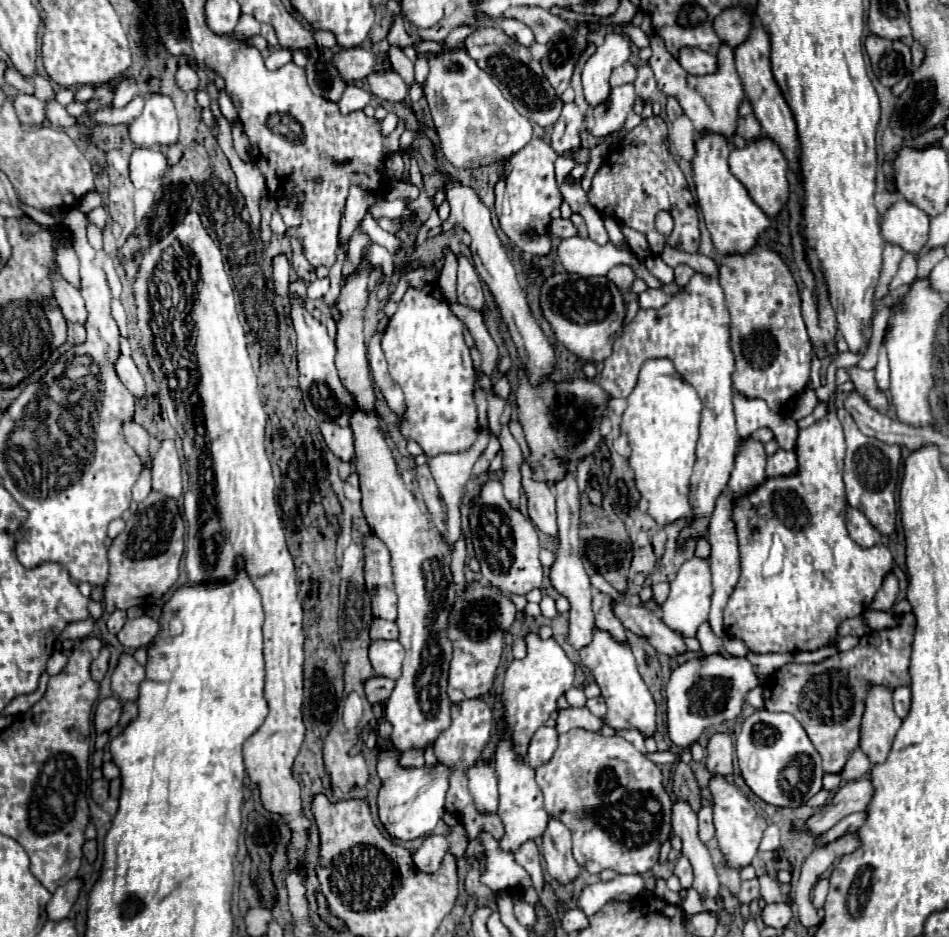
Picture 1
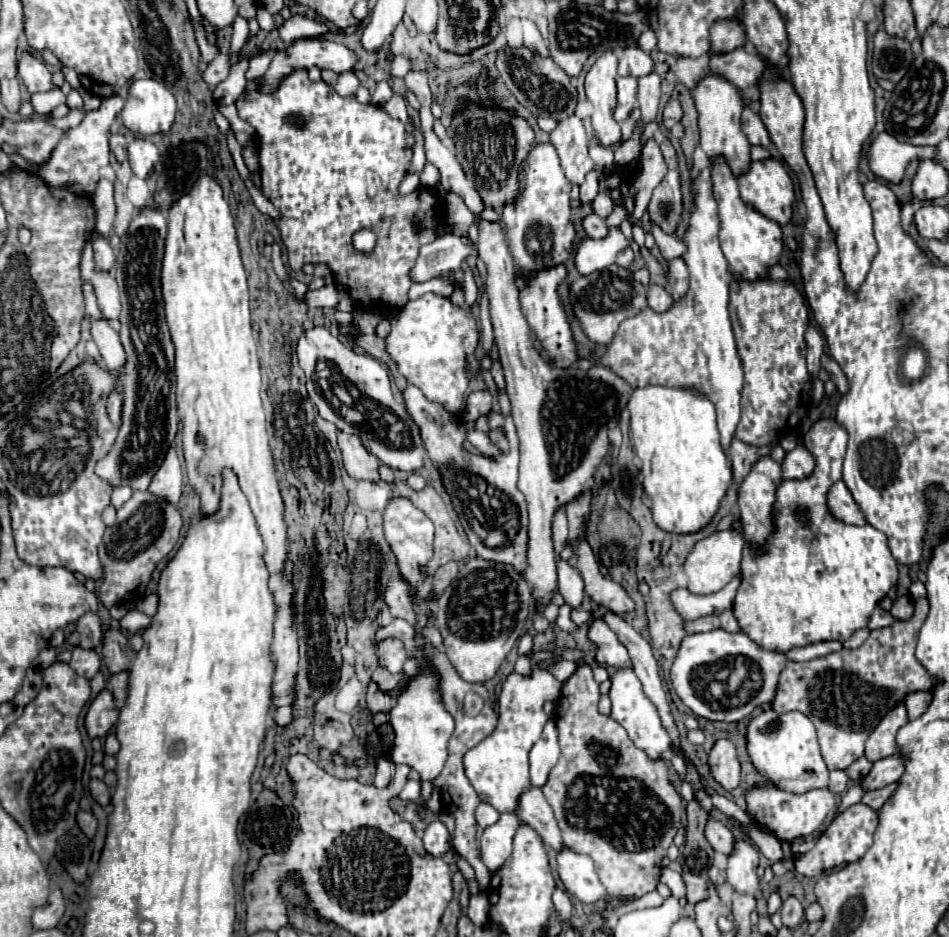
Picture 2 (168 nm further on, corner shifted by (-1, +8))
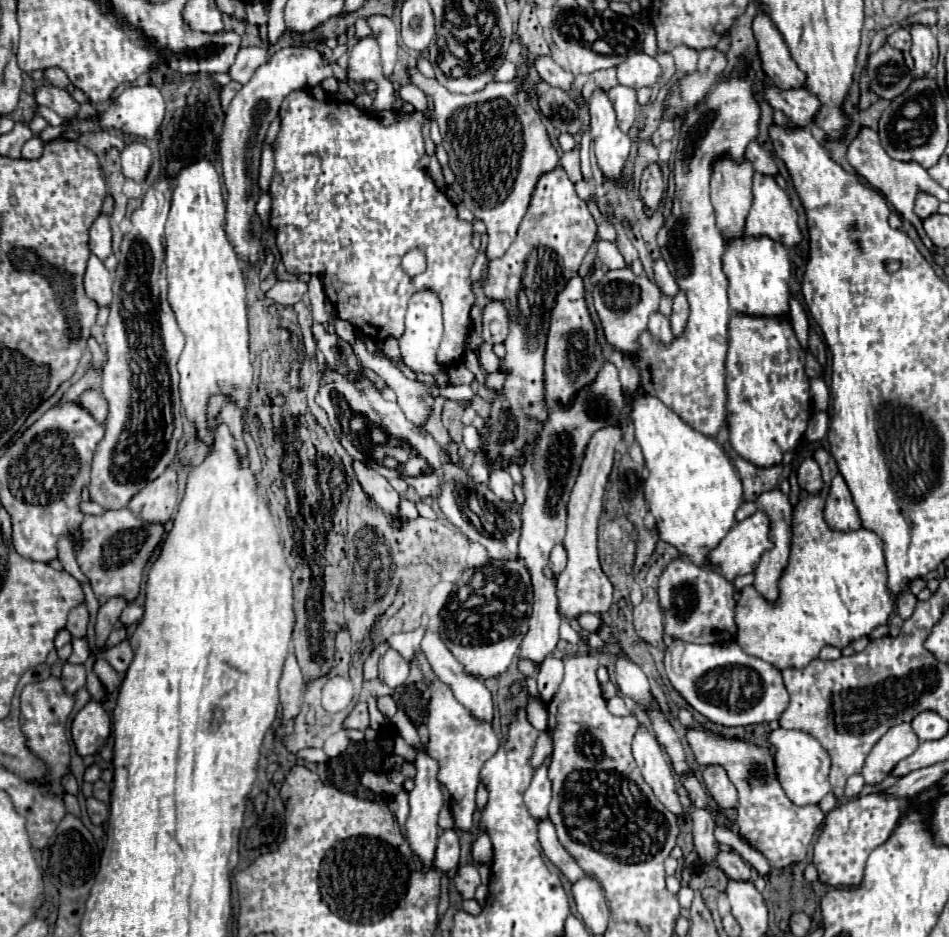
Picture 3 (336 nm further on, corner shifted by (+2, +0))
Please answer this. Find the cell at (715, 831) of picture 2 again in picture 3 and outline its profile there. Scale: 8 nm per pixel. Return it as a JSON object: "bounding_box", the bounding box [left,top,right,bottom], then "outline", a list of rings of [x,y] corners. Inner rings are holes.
{"bounding_box":[716,852,752,882],"outline":[[[720,852],[718,860],[716,860],[718,868],[724,870],[728,874],[730,880],[738,880],[738,882],[746,882],[752,878],[752,868],[748,862],[744,862],[736,852]]]}

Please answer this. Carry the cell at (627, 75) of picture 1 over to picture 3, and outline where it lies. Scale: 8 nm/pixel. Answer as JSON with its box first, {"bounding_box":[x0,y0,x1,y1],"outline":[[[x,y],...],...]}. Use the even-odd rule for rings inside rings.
{"bounding_box":[616,52,662,90],"outline":[[[638,52],[638,54],[632,54],[630,58],[626,58],[626,62],[622,62],[616,70],[618,70],[620,84],[640,90],[640,88],[652,88],[658,80],[662,68],[656,62],[656,58],[652,58],[644,52]]]}

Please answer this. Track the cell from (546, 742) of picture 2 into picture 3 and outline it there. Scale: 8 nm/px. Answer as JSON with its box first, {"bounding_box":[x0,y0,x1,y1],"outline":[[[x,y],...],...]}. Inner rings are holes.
{"bounding_box":[524,760,550,820],"outline":[[[548,760],[534,772],[534,778],[532,778],[532,784],[530,788],[524,792],[524,804],[528,808],[528,814],[534,818],[534,820],[544,820],[548,818],[548,804],[550,804],[550,780],[548,780],[548,774],[546,774],[546,768],[548,768]]]}

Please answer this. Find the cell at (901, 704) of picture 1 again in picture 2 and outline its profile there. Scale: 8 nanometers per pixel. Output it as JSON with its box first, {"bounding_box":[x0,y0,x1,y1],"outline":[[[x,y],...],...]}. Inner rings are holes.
{"bounding_box":[905,692,931,720],"outline":[[[909,692],[905,696],[905,706],[907,706],[909,720],[919,718],[927,710],[929,702],[931,702],[931,694],[929,692]]]}

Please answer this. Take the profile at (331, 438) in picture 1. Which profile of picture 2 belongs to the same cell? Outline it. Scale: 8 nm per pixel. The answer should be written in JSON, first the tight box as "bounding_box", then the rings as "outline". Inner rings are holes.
{"bounding_box":[337,432,379,482],"outline":[[[337,432],[337,442],[339,442],[339,450],[343,454],[345,470],[351,478],[371,480],[371,482],[379,480],[379,474],[377,474],[379,460],[365,450],[365,446],[361,444],[361,440],[355,434]]]}

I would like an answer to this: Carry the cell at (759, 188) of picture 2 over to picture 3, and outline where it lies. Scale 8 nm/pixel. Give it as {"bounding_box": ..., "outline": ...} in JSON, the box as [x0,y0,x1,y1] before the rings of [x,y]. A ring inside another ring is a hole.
{"bounding_box":[746,174,802,246],"outline":[[[754,174],[754,200],[746,220],[746,234],[748,236],[768,236],[784,246],[798,246],[802,242],[802,232],[798,226],[798,214],[790,204],[788,194],[776,184],[774,178],[764,174]]]}

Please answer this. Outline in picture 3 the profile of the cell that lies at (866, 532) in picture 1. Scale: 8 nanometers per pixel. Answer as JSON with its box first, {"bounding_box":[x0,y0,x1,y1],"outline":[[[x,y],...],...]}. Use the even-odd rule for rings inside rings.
{"bounding_box":[824,474,862,530],"outline":[[[836,474],[832,480],[830,494],[826,498],[824,518],[832,530],[858,530],[862,526],[858,510],[852,502],[852,494],[842,474]]]}

